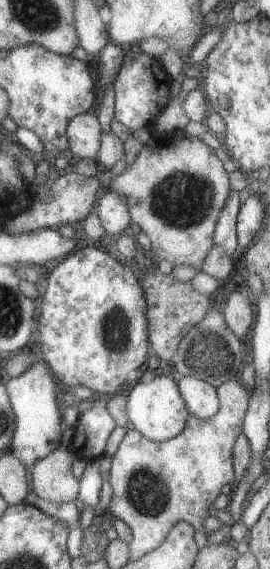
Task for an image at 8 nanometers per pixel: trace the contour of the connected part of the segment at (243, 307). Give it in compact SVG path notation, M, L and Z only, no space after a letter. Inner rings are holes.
M232 292L220 308L224 322L239 340L248 334L248 330L251 330L253 325L252 301L250 294Z

